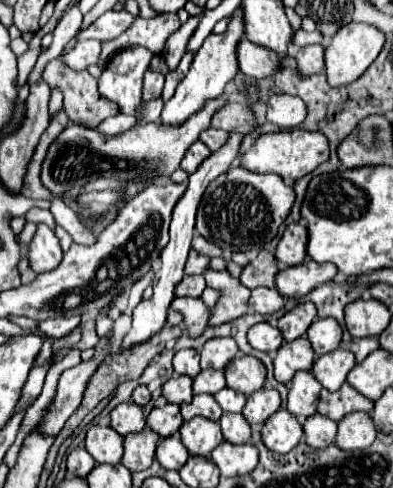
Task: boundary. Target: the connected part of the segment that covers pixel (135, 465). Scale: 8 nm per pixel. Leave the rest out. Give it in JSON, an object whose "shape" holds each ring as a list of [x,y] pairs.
{"shape":[[[150,428],[124,436],[124,458],[122,464],[130,472],[140,472],[152,466],[154,450],[160,442],[160,436],[154,434]]]}

